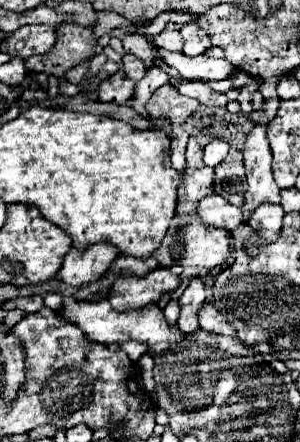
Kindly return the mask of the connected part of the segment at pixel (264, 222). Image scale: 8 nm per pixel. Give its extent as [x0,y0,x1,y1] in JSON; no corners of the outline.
[247,203,283,245]

